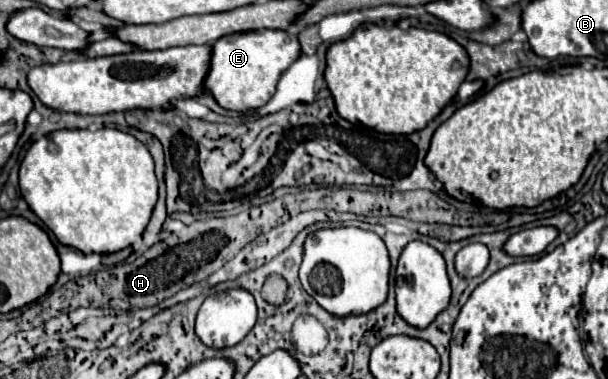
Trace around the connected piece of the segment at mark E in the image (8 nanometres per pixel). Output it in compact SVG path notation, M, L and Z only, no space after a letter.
M259 29L221 37L213 45L211 71L205 79L207 91L223 109L249 111L263 107L277 89L283 71L301 57L301 45L295 33L279 29Z

